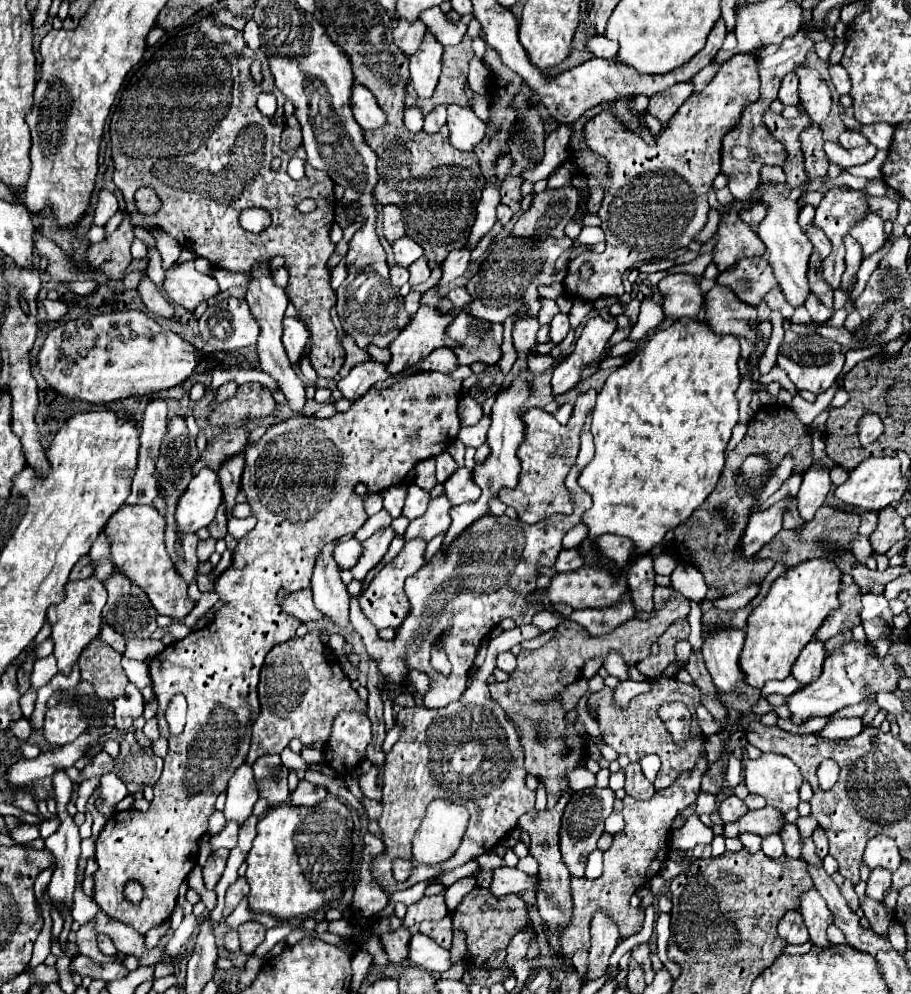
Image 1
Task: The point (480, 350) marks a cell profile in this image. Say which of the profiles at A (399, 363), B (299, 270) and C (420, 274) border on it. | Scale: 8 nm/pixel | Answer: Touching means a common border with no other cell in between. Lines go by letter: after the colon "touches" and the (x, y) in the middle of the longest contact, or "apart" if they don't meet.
A: touches (450, 337)
B: apart
C: apart

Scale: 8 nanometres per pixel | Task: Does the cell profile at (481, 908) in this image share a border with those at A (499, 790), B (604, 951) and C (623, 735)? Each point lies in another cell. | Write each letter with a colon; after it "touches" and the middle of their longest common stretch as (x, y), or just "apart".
A: apart
B: apart
C: apart

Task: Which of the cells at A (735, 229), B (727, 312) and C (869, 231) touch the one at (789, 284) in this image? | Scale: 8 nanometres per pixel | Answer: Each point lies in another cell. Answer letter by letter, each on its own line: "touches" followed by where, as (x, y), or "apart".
A: touches (762, 241)
B: apart
C: apart

